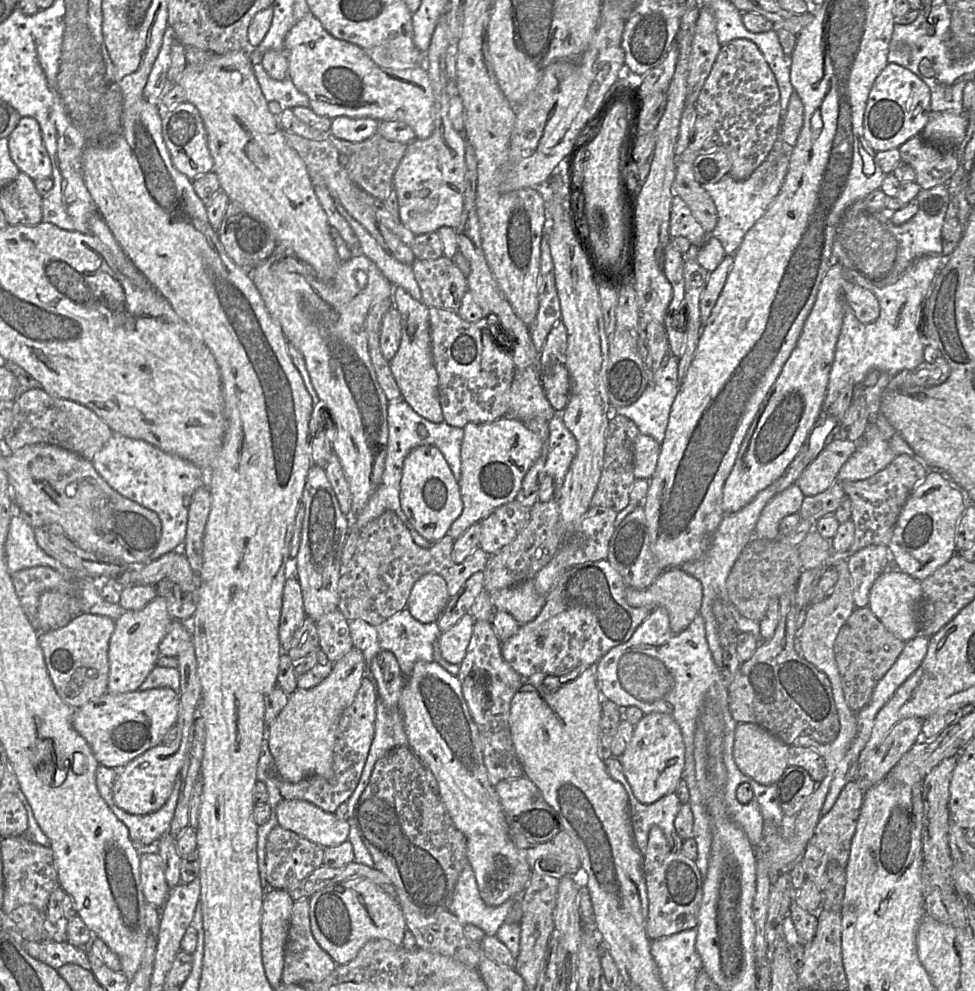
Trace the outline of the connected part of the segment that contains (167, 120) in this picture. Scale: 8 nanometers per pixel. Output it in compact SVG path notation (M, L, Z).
M188 101L176 104L162 112L161 130L173 166L189 179L213 171L214 160L210 154L207 133L198 109Z

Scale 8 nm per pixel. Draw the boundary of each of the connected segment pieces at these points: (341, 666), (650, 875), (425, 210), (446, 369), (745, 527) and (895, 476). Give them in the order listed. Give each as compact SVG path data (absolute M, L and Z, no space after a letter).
M352 650L333 663L331 673L317 686L297 689L268 727L268 747L274 760L276 774L291 783L318 775L326 780L334 778L332 768L336 731L344 710L354 701L364 678L366 662L360 650Z
M653 826L649 830L647 849L643 854L643 867L649 902L646 923L649 939L653 941L684 930L696 928L703 897L703 878L696 861L687 857L682 851L673 851L663 831L658 826Z
M445 12L436 24L425 53L425 66L434 96L435 128L429 138L416 138L407 144L405 155L393 175L400 220L415 235L437 232L442 226L456 228L460 224L464 208L466 138L454 129L449 118L450 96L447 92L445 63L447 47L448 25Z
M429 307L429 323L444 421L464 428L468 423L491 423L508 415L514 362L506 334L491 328L494 324L486 317L477 322L467 322L457 312L436 307Z
M773 482L767 488L761 490L755 498L741 510L735 513L726 514L716 531L713 533L707 551L700 558L685 562L680 566L684 572L695 577L702 585L702 603L700 605L699 613L705 622L706 640L712 658L719 668L722 667L723 656L722 648L719 643L718 622L713 614L713 604L716 600L720 600L727 606L736 621L739 632L751 633L756 639L760 640L759 622L745 618L739 613L729 598L726 580L740 552L747 542L755 536L754 527L756 526L761 511L776 494L777 489L775 482Z
M907 454L897 455L892 462L883 470L865 480L840 482L846 497L851 501L851 520L854 522L854 540L850 546L849 554L853 554L869 545L887 546L893 536L893 531L899 514L907 499L916 486L925 478L930 468L927 468L922 459Z

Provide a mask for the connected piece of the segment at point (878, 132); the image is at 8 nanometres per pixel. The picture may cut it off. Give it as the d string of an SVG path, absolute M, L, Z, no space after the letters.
M887 63L868 95L863 117L864 137L875 152L899 148L921 133L931 115L929 87L910 70L896 63Z

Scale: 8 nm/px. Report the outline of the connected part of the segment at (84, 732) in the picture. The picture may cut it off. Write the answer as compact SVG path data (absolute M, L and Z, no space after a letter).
M169 687L126 693L111 693L107 691L105 694L93 698L81 707L76 708L72 725L86 739L100 765L121 769L135 757L161 743L164 734L177 721L178 705L179 695Z

